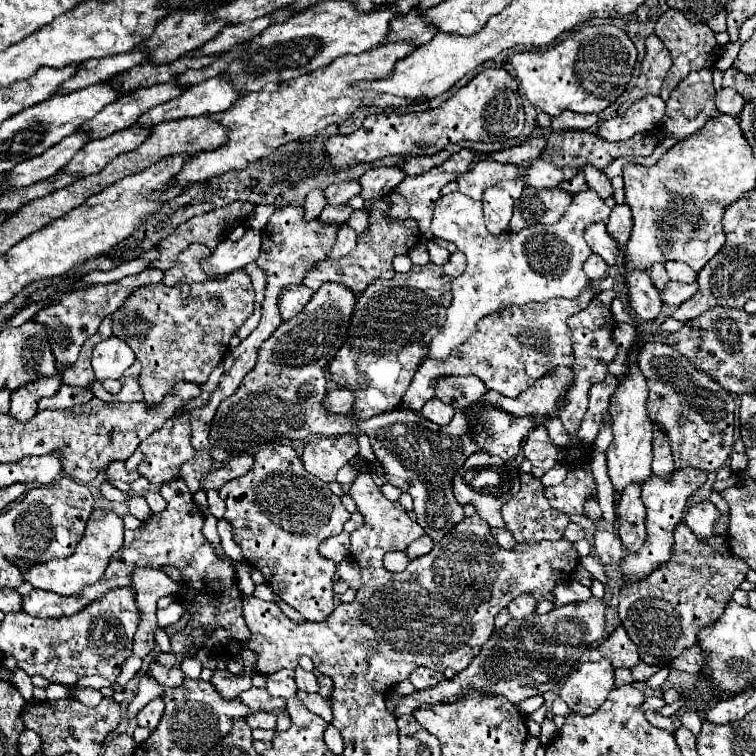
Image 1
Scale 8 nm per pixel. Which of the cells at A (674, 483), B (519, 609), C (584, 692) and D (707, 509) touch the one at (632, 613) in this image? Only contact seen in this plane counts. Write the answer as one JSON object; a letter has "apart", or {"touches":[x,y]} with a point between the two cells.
{"A":{"touches":[665,563]},"B":"apart","C":"apart","D":{"touches":[694,532]}}

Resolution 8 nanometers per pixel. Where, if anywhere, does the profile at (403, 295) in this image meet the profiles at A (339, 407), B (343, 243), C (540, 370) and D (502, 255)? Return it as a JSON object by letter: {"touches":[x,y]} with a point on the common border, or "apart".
{"A":{"touches":[353,394]},"B":"apart","C":{"touches":[410,381]},"D":{"touches":[451,297]}}

